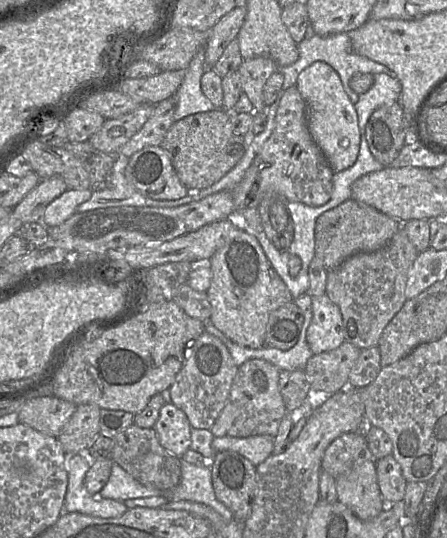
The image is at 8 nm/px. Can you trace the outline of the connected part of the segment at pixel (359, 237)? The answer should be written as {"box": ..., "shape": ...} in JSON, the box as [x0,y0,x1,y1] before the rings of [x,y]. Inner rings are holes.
{"box":[315,199,401,271],"shape":[[[348,199],[322,213],[315,224],[315,257],[327,271],[340,266],[346,259],[359,253],[370,253],[383,248],[401,228],[401,223],[377,209],[354,199]]]}

